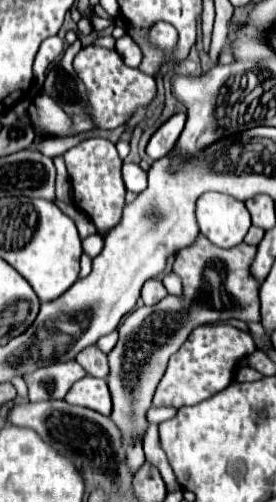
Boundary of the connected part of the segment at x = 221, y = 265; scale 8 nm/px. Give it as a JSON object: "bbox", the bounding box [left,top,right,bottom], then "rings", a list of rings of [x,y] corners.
{"bbox":[108,235,260,473],"rings":[[[198,235],[196,241],[188,249],[182,249],[178,253],[176,261],[174,261],[174,271],[176,271],[176,275],[180,275],[182,285],[184,285],[182,297],[168,295],[154,307],[142,305],[136,311],[132,311],[130,315],[126,315],[122,325],[118,327],[120,339],[118,339],[116,347],[108,353],[108,361],[110,361],[108,387],[110,387],[112,403],[114,403],[110,419],[122,431],[126,461],[128,461],[132,473],[136,473],[136,469],[144,463],[144,451],[142,451],[140,437],[144,435],[144,429],[148,427],[146,411],[152,407],[154,391],[160,383],[160,377],[164,375],[164,369],[166,369],[166,363],[168,363],[170,355],[174,355],[180,349],[180,345],[184,343],[184,339],[188,339],[192,329],[196,329],[198,325],[204,325],[204,323],[218,321],[218,319],[222,319],[222,321],[238,319],[242,323],[260,323],[260,299],[258,299],[260,283],[250,273],[250,265],[254,261],[254,257],[256,257],[256,247],[254,245],[240,243],[232,249],[220,249],[220,247],[212,245],[204,235]]]}

